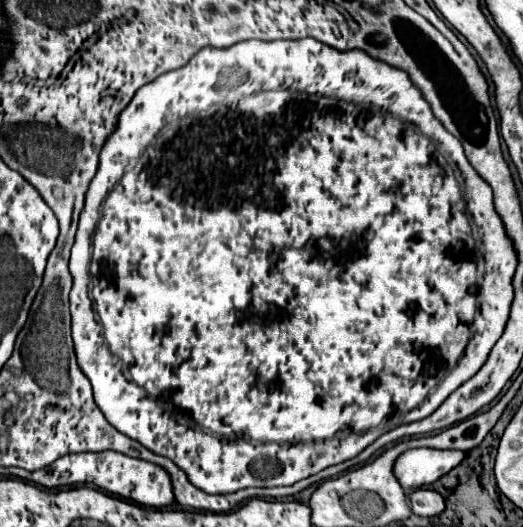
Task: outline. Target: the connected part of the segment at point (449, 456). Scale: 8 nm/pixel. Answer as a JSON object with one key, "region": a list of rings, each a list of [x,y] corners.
{"region":[[[413,448],[395,460],[393,474],[403,488],[421,488],[445,476],[449,470],[461,464],[463,458],[465,452],[461,450]]]}

